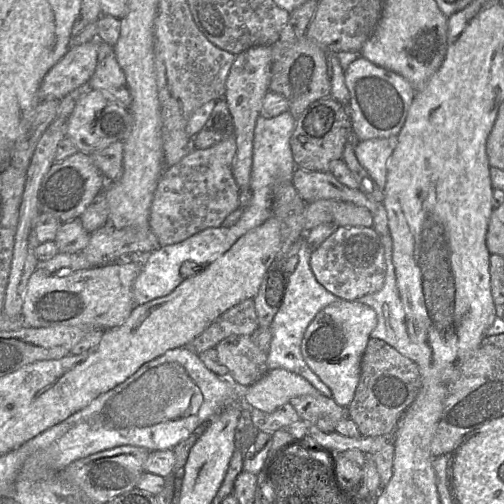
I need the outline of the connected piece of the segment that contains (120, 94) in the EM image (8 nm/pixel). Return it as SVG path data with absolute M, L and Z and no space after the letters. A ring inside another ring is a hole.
M98 42L96 68L87 83L90 90L104 91L125 108L130 107L132 98L126 77L116 60L114 48L111 45Z

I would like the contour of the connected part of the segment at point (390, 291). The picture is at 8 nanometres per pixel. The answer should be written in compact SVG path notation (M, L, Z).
M390 234L380 237L384 248L386 263L386 274L383 287L375 293L360 297L357 301L371 307L376 312L377 325L371 332L370 337L385 341L390 346L395 348L400 354L411 359L417 364L420 359L420 348L417 344L412 342L406 326L406 313L399 295L396 272L393 264L392 238Z

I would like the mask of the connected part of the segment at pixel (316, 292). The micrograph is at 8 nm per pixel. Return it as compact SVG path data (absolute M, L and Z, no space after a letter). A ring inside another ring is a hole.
M306 233L305 240L303 241L303 245L301 246L298 256L299 261L295 270L292 272L289 278L289 286L287 290L287 299L285 304L279 309L276 313L274 319L272 320L269 329L272 333L272 339L269 346L269 350L267 352L267 368L268 370L274 369L285 369L292 373L295 373L306 381L308 381L313 387L315 387L322 395L325 397L332 397L331 390L319 379L319 377L308 367L301 353L301 343L304 337L304 333L310 324L310 322L314 319L316 314L325 308L326 306L341 300L336 295L329 292L324 286L322 286L316 279L311 266L310 266L310 255L312 251L309 249L308 244L306 242Z

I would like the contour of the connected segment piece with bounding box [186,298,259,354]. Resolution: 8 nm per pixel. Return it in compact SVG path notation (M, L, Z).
M253 298L247 299L221 314L208 328L195 337L186 347L194 353L199 354L206 350L215 348L220 341L231 335L250 336L258 328L259 324L254 300Z

